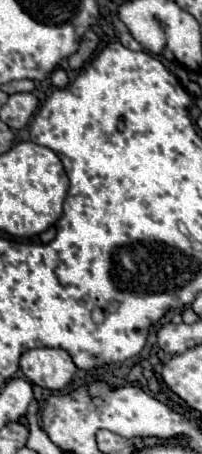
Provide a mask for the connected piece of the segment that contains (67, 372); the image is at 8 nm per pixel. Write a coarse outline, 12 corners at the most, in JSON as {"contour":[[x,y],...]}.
{"contour":[[33,348],[19,362],[25,378],[63,390],[75,376],[65,350]]}

